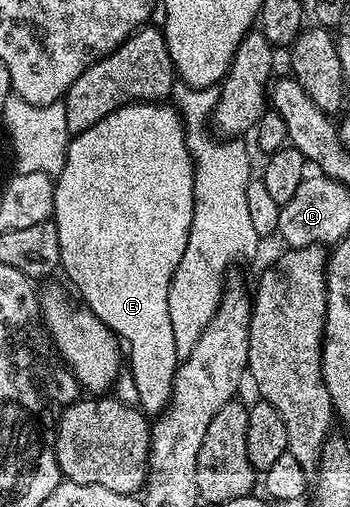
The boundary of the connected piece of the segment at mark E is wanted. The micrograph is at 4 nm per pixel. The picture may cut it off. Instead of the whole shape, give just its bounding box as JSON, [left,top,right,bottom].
[52,102,194,416]

